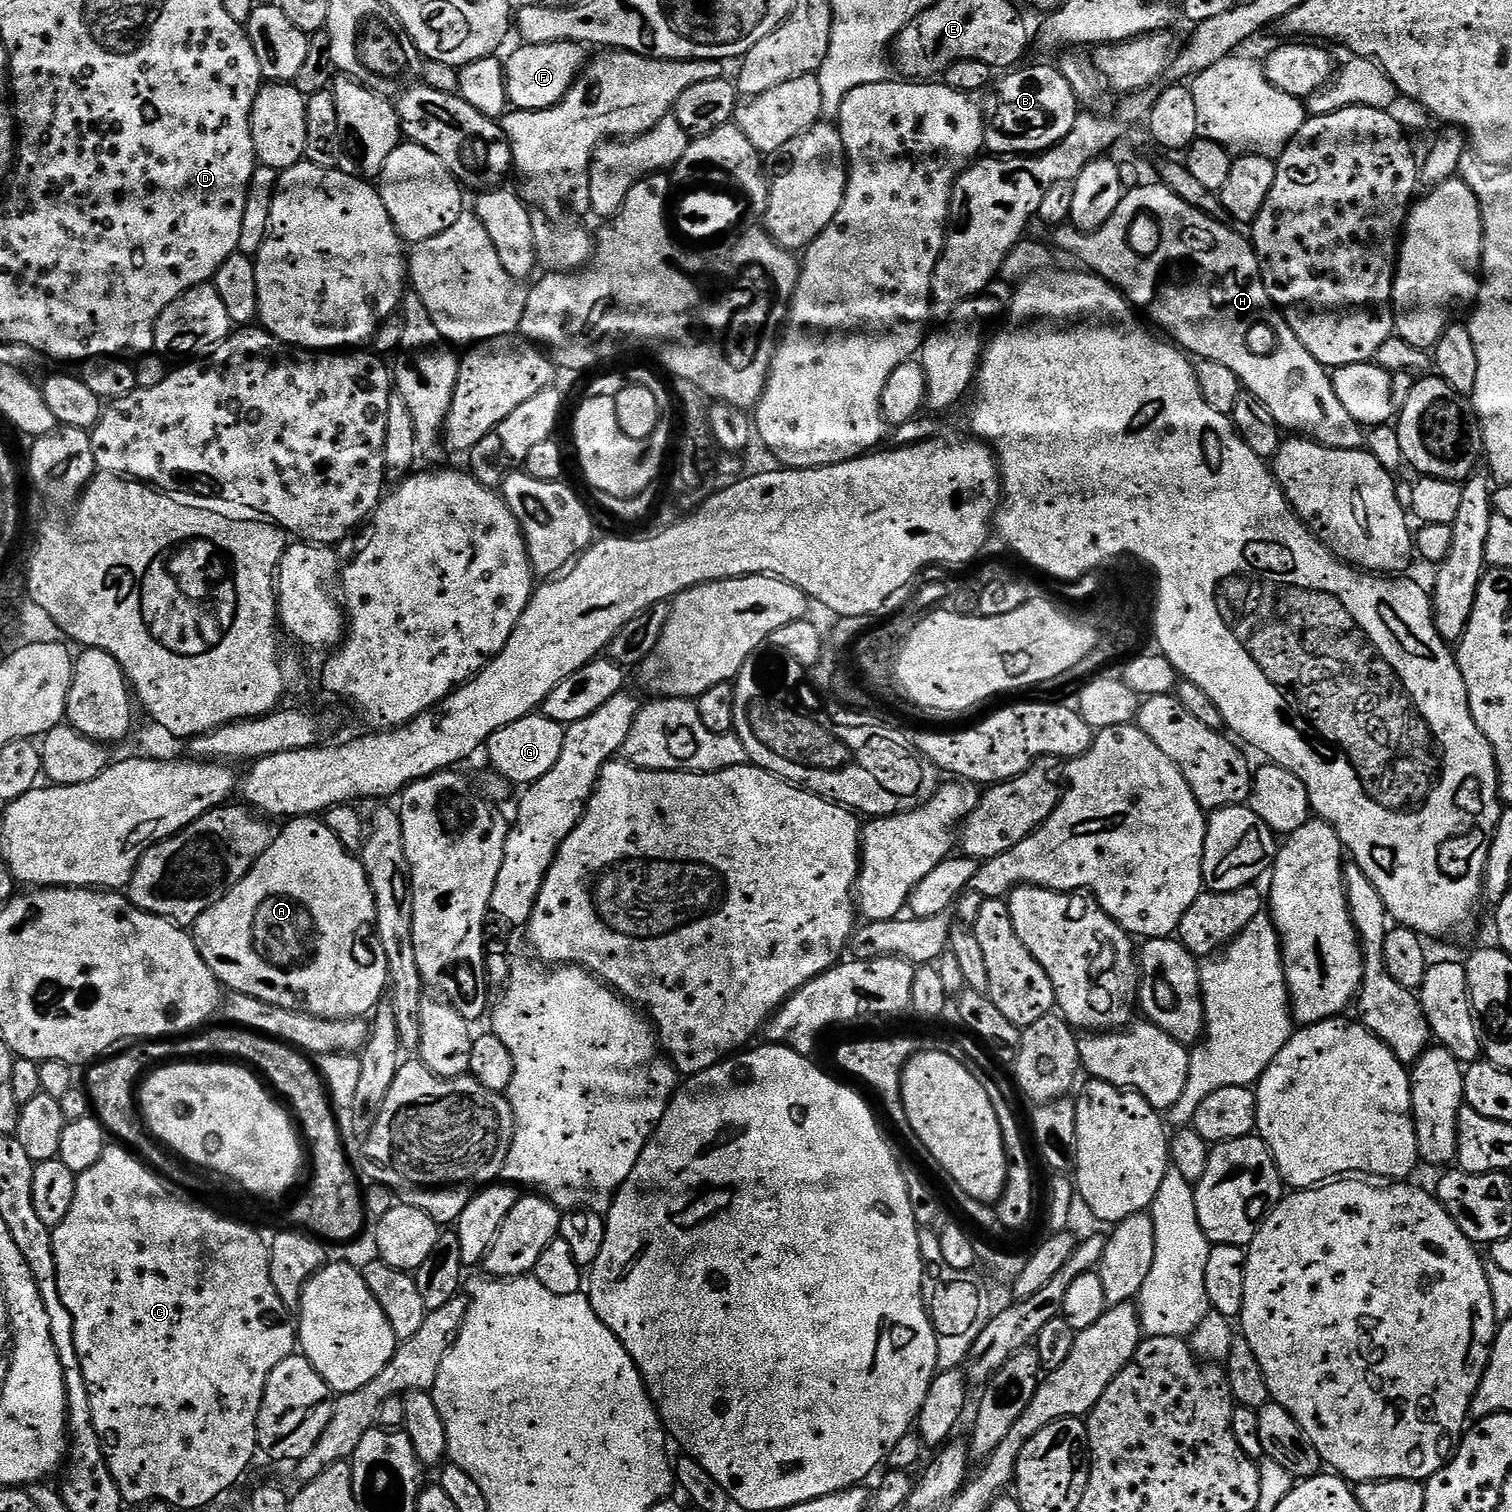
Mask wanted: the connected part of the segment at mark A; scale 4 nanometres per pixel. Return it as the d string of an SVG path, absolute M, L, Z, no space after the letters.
M298 816L289 819L285 824L288 825L281 832L279 829L273 835L272 844L266 850L266 854L258 858L255 866L242 878L242 882L233 886L213 908L206 910L196 920L194 925L196 948L202 954L206 966L210 966L210 970L225 989L250 994L250 998L258 998L262 1002L282 1006L282 1010L294 1010L323 1020L354 1020L367 1017L376 1005L385 999L389 983L386 954L382 954L382 942L374 931L376 903L363 863L353 853L344 849L342 842L334 838L334 834L325 826L323 819Z

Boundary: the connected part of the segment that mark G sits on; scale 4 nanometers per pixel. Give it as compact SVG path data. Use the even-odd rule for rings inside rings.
M533 714L526 718L518 718L518 722L510 722L510 726L502 726L488 739L486 753L491 771L501 776L509 785L527 786L538 778L550 774L554 762L558 762L558 754L562 754L562 738L565 725L546 718L543 714Z

